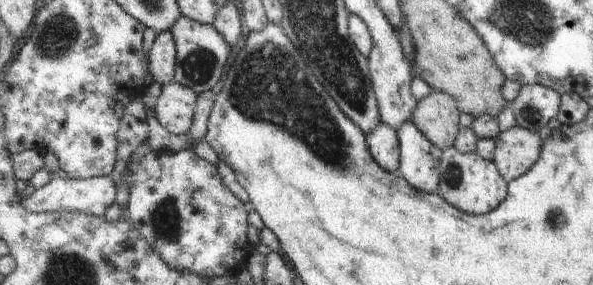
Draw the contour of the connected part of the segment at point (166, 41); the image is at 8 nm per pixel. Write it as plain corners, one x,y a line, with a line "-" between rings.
171,31
158,33
147,58
153,79
162,85
172,83
178,65
175,35

